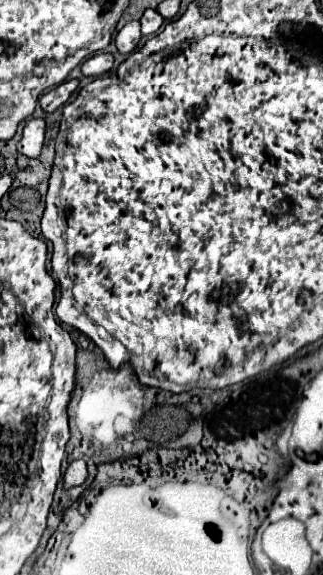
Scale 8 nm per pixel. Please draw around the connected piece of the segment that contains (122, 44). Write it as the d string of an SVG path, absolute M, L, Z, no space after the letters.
M139 20L127 22L127 24L117 32L117 38L115 38L117 52L121 52L121 54L131 54L133 50L137 50L141 38L143 38L143 36L141 36L141 22L139 22Z

